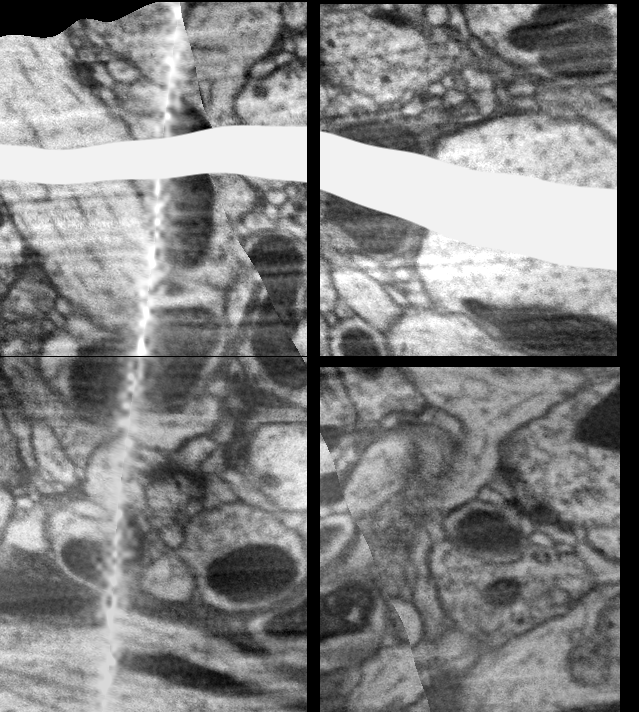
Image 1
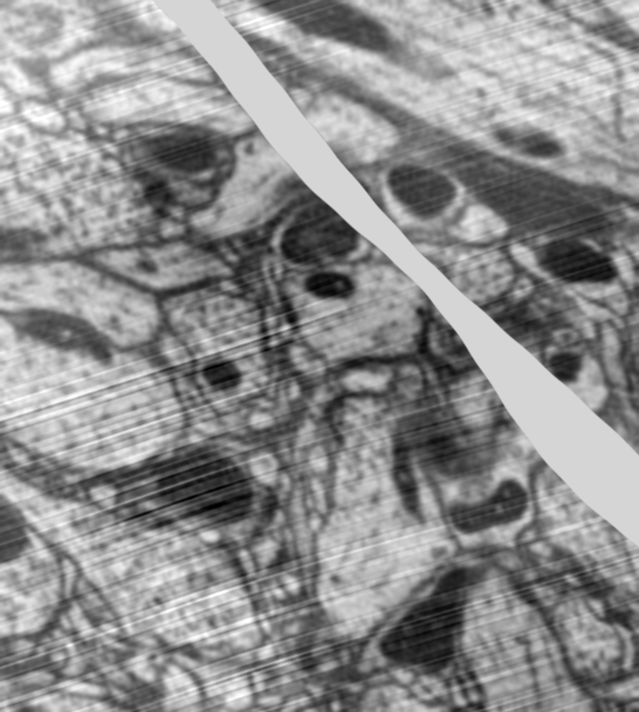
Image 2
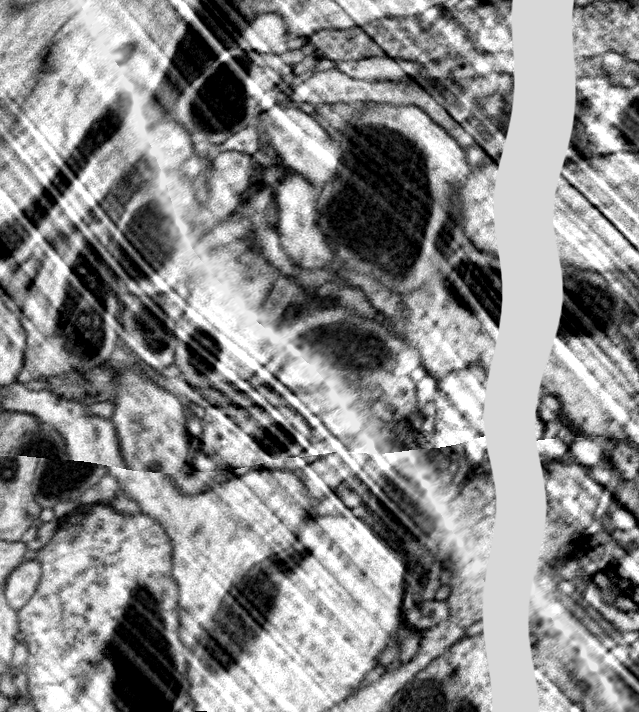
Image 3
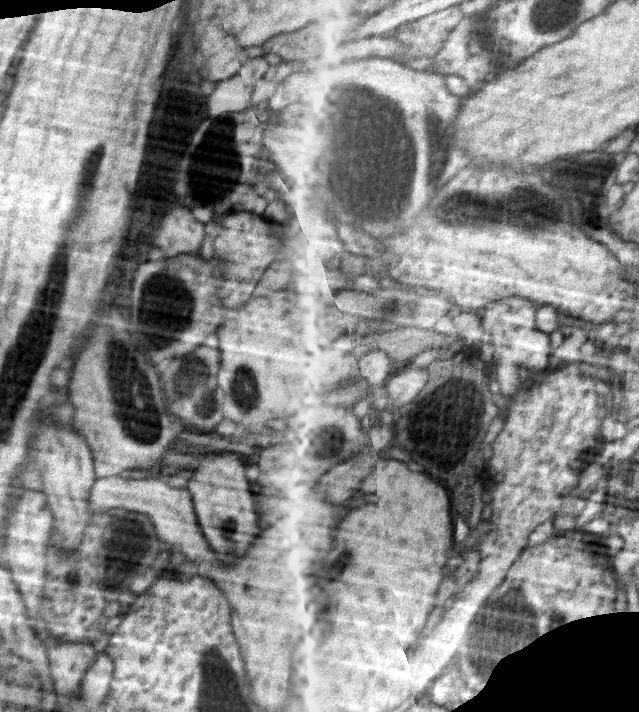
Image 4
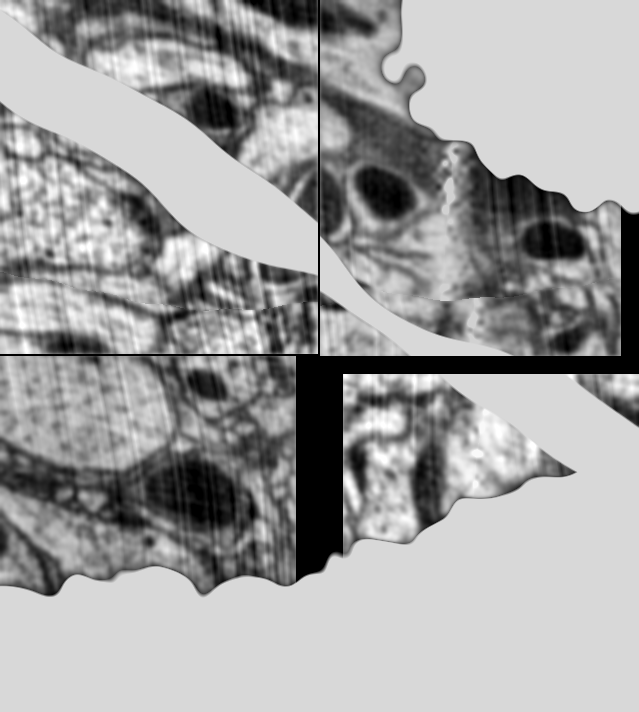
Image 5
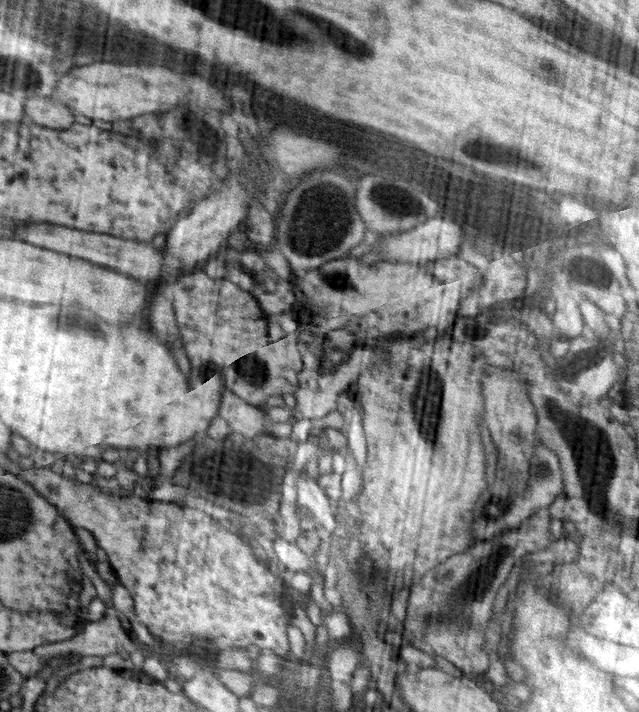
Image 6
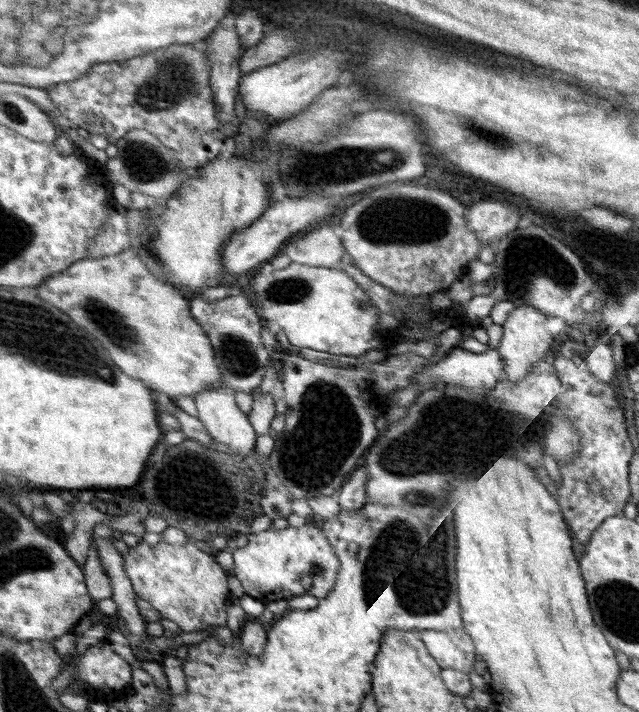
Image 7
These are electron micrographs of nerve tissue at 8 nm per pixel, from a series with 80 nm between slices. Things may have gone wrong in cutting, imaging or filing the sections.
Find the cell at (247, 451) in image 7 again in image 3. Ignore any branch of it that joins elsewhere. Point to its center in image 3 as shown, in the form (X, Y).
(347, 459)

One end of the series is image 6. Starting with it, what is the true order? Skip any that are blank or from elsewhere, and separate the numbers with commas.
6, 5, 2, 4, 3, 1, 7

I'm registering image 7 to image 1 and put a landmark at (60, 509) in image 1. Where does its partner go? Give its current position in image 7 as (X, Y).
(573, 328)

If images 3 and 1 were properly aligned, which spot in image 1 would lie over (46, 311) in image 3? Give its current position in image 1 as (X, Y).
(349, 644)

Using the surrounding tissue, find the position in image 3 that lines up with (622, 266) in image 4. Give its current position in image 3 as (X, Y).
(638, 382)

